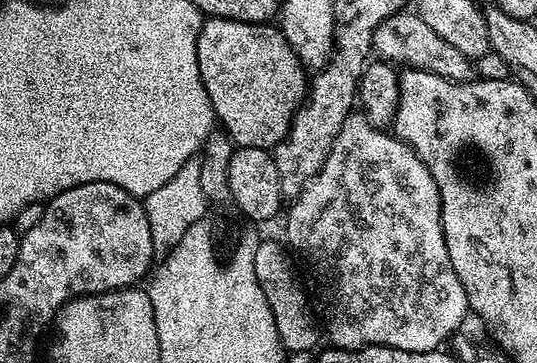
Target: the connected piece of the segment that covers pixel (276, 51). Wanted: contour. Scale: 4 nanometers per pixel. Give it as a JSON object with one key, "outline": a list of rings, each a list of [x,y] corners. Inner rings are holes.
{"outline":[[[206,18],[197,38],[197,56],[203,89],[207,89],[216,122],[225,134],[237,147],[276,147],[289,132],[289,126],[293,124],[293,114],[301,108],[307,94],[306,68],[302,67],[299,57],[285,40],[280,26]]]}

